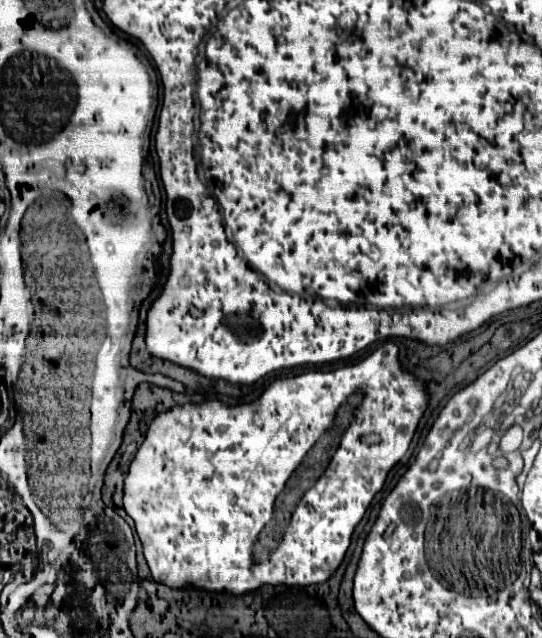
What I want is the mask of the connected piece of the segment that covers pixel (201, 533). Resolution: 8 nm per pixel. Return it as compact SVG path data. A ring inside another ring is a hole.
M386 342L354 366L332 372L314 370L274 380L264 394L250 404L226 406L210 400L204 404L174 406L172 410L158 414L150 424L146 440L138 448L124 482L124 510L136 524L152 578L176 588L192 584L208 592L226 590L232 594L246 594L262 584L308 586L326 582L340 566L350 546L350 536L374 494L382 488L388 470L406 454L426 404L428 394L424 384L400 368L398 346ZM358 394L362 400L352 410L350 424L342 430L326 470L296 504L276 550L256 554L254 544L264 526L272 520L278 494L316 442L334 428L340 408Z

